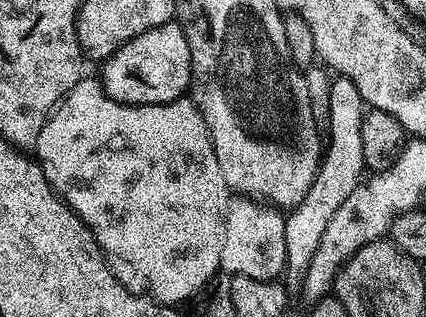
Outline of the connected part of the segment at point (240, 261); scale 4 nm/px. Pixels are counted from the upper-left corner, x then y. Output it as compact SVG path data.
M233 196L229 200L229 211L225 217L225 239L221 270L232 276L251 276L251 280L274 281L285 268L285 214L278 207L266 204L253 196Z

